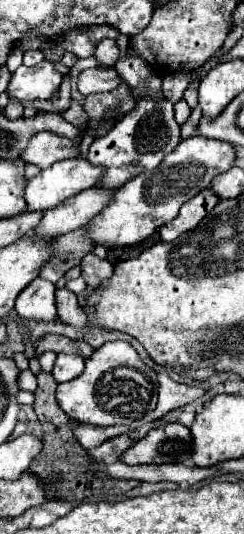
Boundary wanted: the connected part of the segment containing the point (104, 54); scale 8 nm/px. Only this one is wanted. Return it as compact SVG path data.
M109 38L101 40L101 42L97 44L95 58L97 58L97 62L101 62L103 66L113 66L113 64L117 62L117 58L119 58L119 48L117 48L115 40L109 40Z

